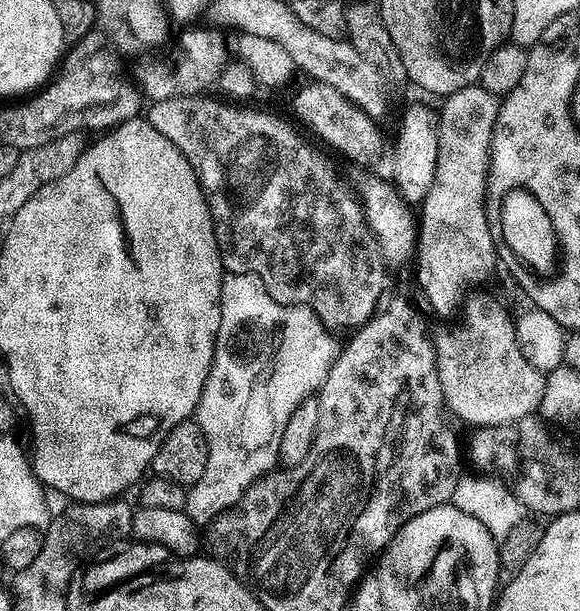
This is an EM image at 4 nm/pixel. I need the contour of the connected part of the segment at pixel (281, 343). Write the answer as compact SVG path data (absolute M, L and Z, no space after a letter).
M234 272L226 275L225 281L221 284L221 321L219 322L213 365L207 376L207 382L203 386L203 394L199 398L195 413L197 425L201 427L207 438L207 470L203 470L203 478L199 478L199 482L195 482L186 491L184 511L191 518L191 522L195 522L198 526L212 525L217 517L224 515L230 508L236 507L257 480L269 475L278 467L279 441L283 438L283 429L287 427L287 418L291 418L291 414L295 414L295 406L299 406L303 401L310 399L314 393L321 389L331 366L337 361L339 346L333 343L331 339L333 338L329 335L328 329L321 325L319 318L304 304L275 302L275 298L271 298L271 294L267 294L267 290L258 276L235 274Z

